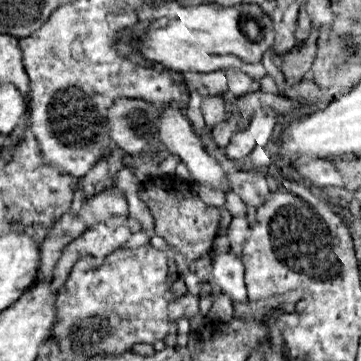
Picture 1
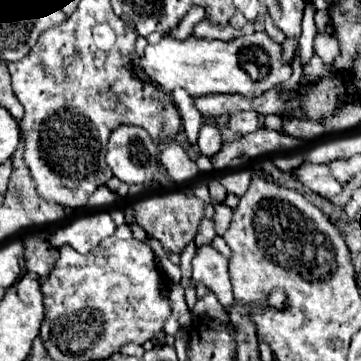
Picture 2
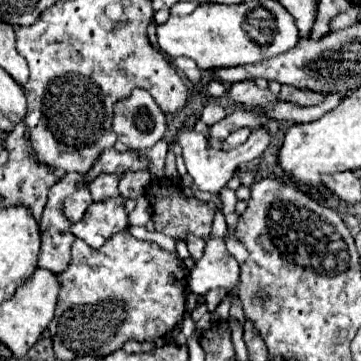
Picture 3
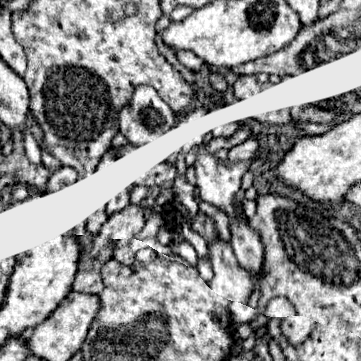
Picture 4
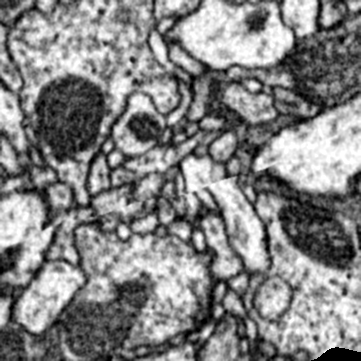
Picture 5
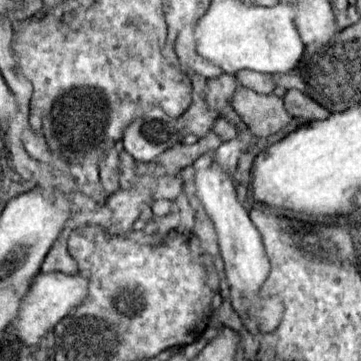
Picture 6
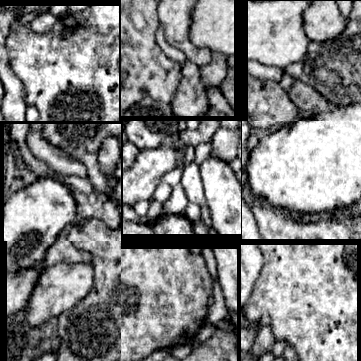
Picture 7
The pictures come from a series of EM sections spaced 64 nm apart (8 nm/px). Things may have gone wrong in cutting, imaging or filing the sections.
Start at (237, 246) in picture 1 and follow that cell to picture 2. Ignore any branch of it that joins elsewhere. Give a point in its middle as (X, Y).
(222, 221)

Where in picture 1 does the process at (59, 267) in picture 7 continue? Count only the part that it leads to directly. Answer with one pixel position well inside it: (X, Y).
(20, 329)

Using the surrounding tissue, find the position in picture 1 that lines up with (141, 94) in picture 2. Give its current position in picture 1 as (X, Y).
(150, 73)

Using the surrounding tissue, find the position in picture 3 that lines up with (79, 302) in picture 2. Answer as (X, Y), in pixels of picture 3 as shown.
(89, 296)

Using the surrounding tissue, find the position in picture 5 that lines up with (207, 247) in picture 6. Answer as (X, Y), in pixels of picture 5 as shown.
(213, 236)

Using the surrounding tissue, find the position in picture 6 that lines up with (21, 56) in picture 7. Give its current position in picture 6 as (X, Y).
(25, 58)

